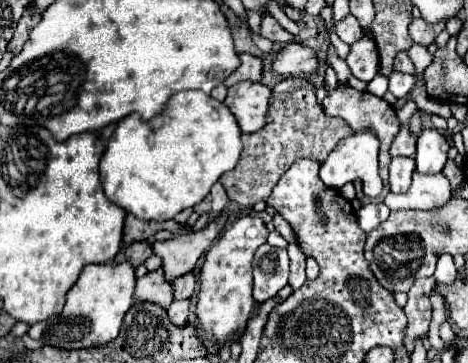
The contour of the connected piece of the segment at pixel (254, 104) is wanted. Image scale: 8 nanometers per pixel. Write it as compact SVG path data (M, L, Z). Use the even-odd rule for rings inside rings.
M237 82L229 88L225 106L233 112L241 132L257 132L265 126L271 88L261 82Z

